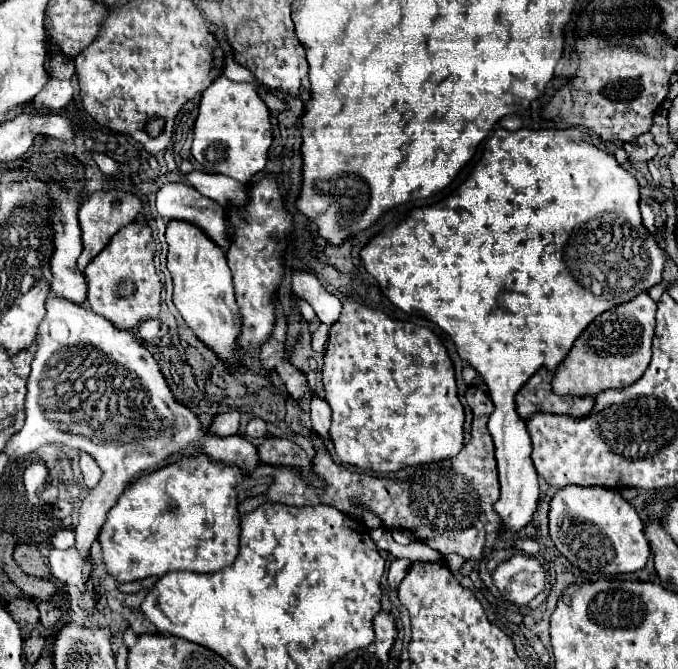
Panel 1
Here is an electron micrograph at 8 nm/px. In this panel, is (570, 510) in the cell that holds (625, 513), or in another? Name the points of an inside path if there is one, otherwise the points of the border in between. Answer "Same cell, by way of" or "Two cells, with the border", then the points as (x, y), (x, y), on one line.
Same cell, by way of (616, 518)

